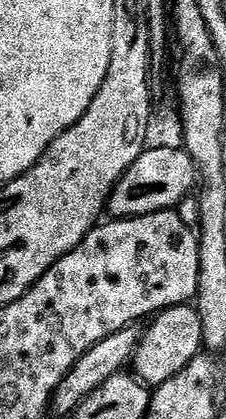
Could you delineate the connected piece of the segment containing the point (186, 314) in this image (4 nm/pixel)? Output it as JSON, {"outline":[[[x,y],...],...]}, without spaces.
{"outline":[[[194,305],[172,306],[170,310],[154,315],[151,324],[148,330],[142,331],[139,339],[139,347],[133,359],[133,374],[140,382],[154,388],[177,376],[181,368],[200,357],[204,344],[201,336],[201,318]]]}

